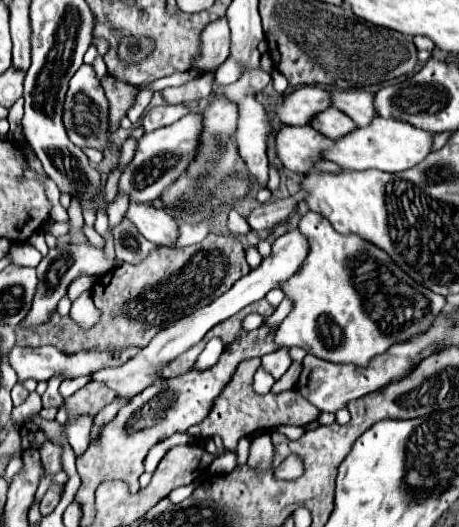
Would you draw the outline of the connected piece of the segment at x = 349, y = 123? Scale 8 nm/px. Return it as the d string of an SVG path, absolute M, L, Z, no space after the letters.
M329 107L327 111L319 113L311 121L311 125L313 125L313 129L317 129L321 135L325 135L329 139L341 139L341 135L347 135L349 131L357 129L353 119L349 119L343 111L337 111L335 107Z

